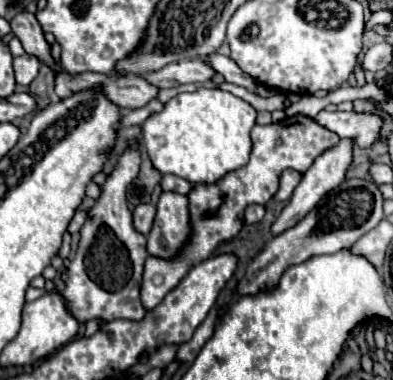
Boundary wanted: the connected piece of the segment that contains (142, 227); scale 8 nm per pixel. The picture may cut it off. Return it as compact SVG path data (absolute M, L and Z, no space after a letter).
M139 204L133 210L133 224L141 234L149 234L151 226L153 226L153 218L157 214L157 208L153 204Z

